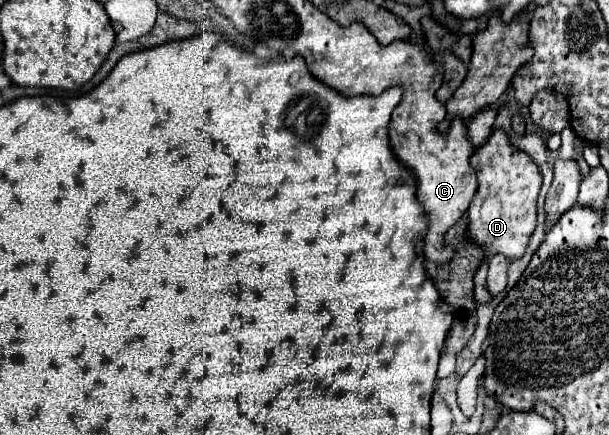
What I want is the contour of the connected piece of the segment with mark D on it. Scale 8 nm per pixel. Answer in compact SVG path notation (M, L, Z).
M496 129L488 143L478 147L472 155L472 167L478 171L478 191L468 209L472 241L482 245L490 255L502 253L508 259L522 257L530 235L536 229L538 195L542 187L542 173L538 165L524 151L516 149L502 129Z

